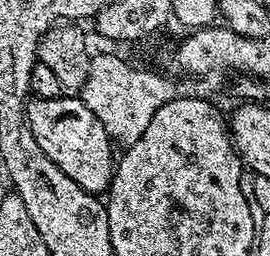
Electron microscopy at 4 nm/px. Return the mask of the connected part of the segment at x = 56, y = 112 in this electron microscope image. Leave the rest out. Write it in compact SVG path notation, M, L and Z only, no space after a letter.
M64 94L57 98L31 98L27 102L27 121L37 138L37 146L55 165L81 190L92 194L103 194L111 187L111 175L115 172L116 153L111 153L113 141L94 116L92 110L75 94Z

